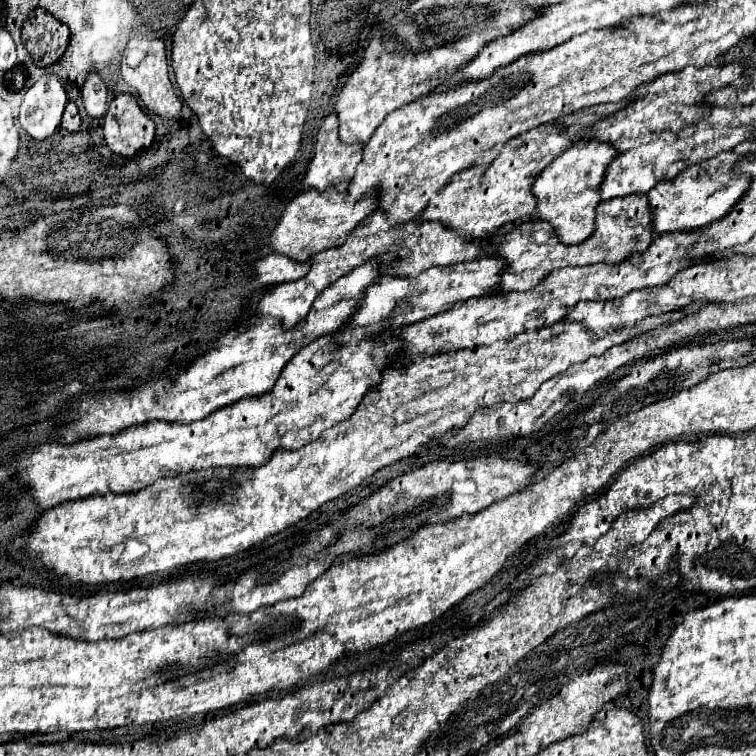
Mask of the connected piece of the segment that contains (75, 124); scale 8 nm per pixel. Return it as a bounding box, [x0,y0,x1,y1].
[61,103,81,133]

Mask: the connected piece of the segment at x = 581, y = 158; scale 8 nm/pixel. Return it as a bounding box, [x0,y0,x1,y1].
[533,139,619,245]

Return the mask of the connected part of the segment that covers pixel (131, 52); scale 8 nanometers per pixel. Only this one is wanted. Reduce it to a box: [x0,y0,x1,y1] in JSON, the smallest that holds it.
[121,39,181,117]

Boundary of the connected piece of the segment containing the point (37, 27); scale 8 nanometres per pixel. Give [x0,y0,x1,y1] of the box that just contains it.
[21,9,69,67]

